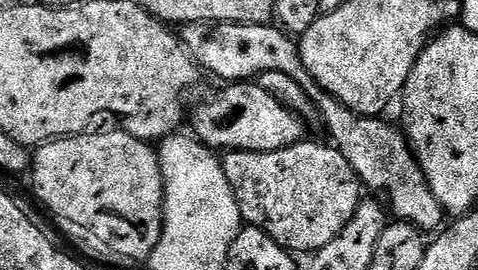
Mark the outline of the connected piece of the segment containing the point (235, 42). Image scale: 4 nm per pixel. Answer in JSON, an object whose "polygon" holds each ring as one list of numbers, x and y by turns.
{"polygon":[[189,23,182,31,183,47,191,55,191,60,206,74,208,71,223,79,219,81,242,83,254,80,266,71,293,77,293,81,305,89,319,111,322,126,327,126,331,134,330,142,341,153,341,157,353,165,353,173,357,173,364,188,385,200,390,214,396,220,412,223,424,233,430,233,434,227,439,229,444,226,443,206,437,197,433,197,433,189,429,189,429,181,415,160,415,153,406,134,396,124,395,128,393,124,386,123,386,118,353,113,353,109,341,105,337,97,321,89,309,69,305,69,298,42,288,32,266,23]]}

